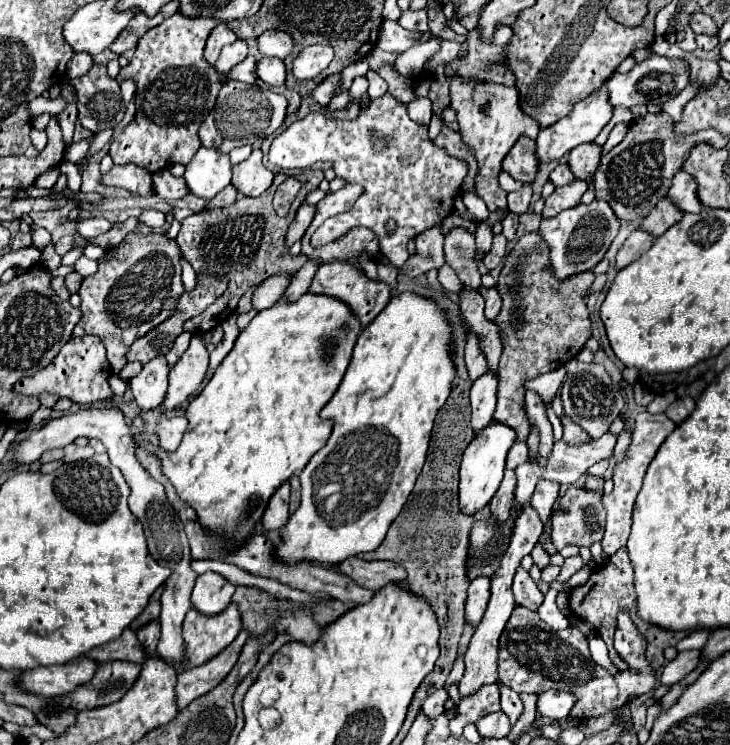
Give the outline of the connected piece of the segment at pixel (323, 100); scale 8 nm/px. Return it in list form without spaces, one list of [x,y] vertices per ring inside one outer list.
[[[333,74],[333,76],[327,76],[315,90],[313,90],[313,94],[311,94],[311,98],[321,106],[321,108],[325,108],[327,104],[329,104],[329,100],[331,100],[331,94],[333,94],[333,90],[337,88],[337,84],[339,84],[339,74]]]

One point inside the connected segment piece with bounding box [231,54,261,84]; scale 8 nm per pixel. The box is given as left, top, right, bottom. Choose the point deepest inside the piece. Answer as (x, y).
(244, 71)

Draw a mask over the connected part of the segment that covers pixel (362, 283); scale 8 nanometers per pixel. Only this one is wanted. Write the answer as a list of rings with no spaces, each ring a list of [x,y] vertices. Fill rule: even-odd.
[[[335,260],[335,262],[321,264],[309,290],[317,292],[317,294],[329,294],[329,296],[343,300],[345,304],[349,304],[349,308],[355,312],[355,316],[361,320],[363,326],[367,326],[387,306],[387,302],[391,298],[389,284],[385,284],[383,280],[371,280],[361,268],[355,268],[355,264],[351,264],[347,260]]]

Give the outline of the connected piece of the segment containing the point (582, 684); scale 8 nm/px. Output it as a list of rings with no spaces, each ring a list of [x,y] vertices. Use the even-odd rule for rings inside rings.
[[[517,606],[499,640],[499,682],[503,682],[505,686],[513,688],[519,694],[521,692],[541,694],[549,688],[567,690],[577,696],[575,708],[571,708],[569,714],[571,718],[575,720],[597,718],[623,706],[629,696],[643,696],[657,686],[655,672],[651,670],[651,666],[643,656],[641,638],[635,638],[635,644],[637,648],[633,652],[631,668],[617,672],[613,676],[605,668],[593,662],[587,638],[575,626],[569,626],[565,630],[553,630],[543,620],[539,620],[535,612]],[[581,710],[595,710],[595,712],[581,712]]]

